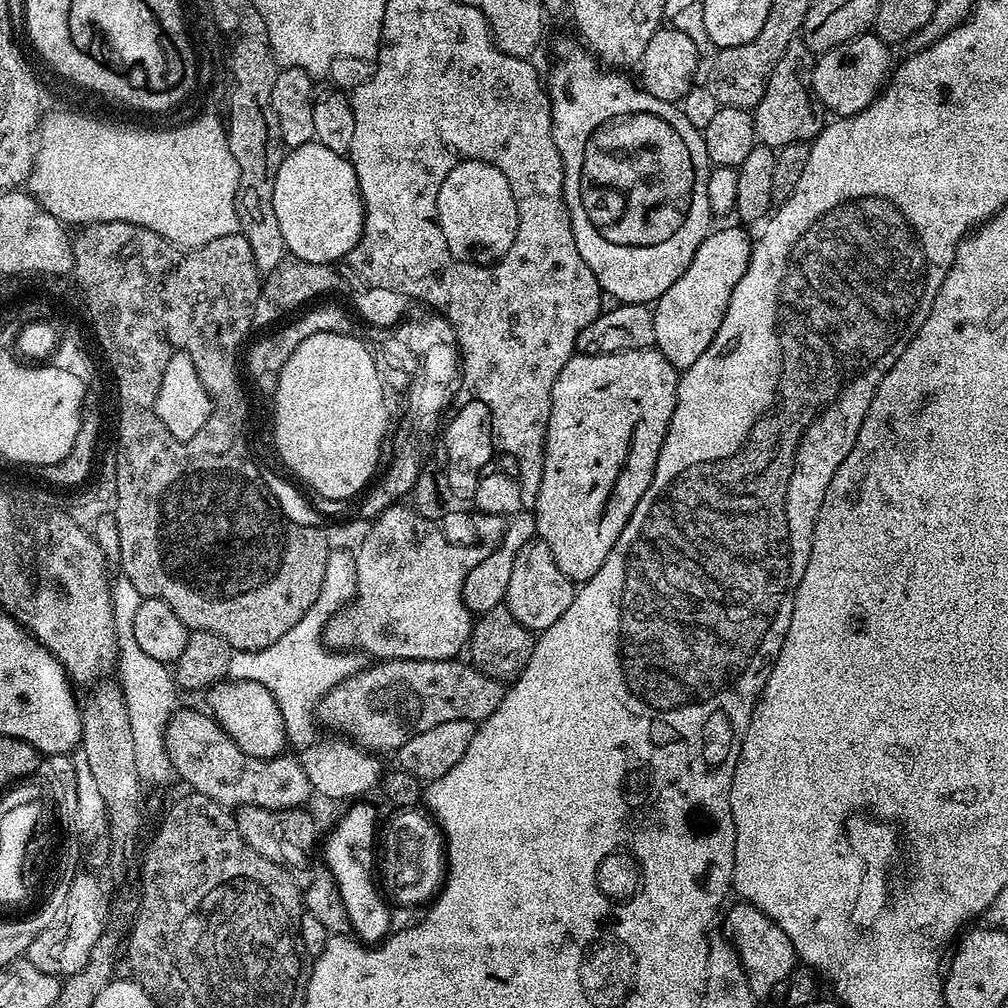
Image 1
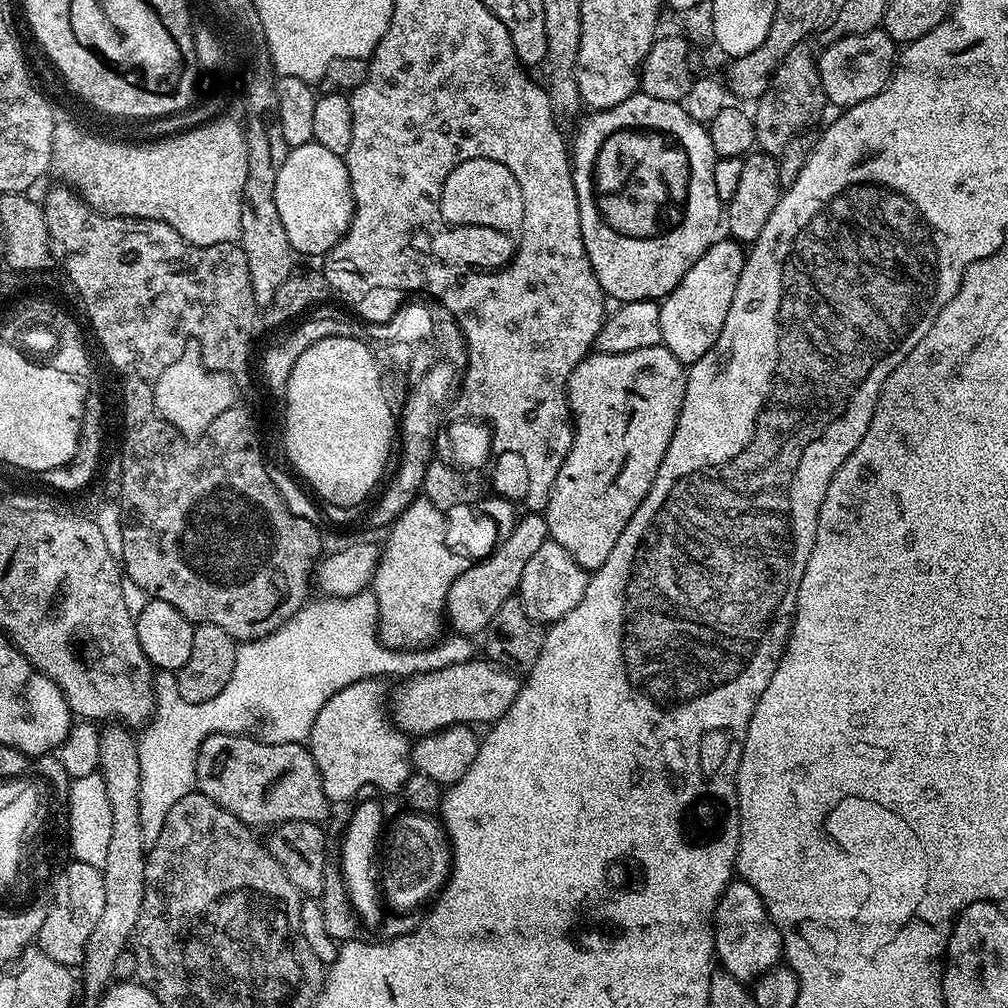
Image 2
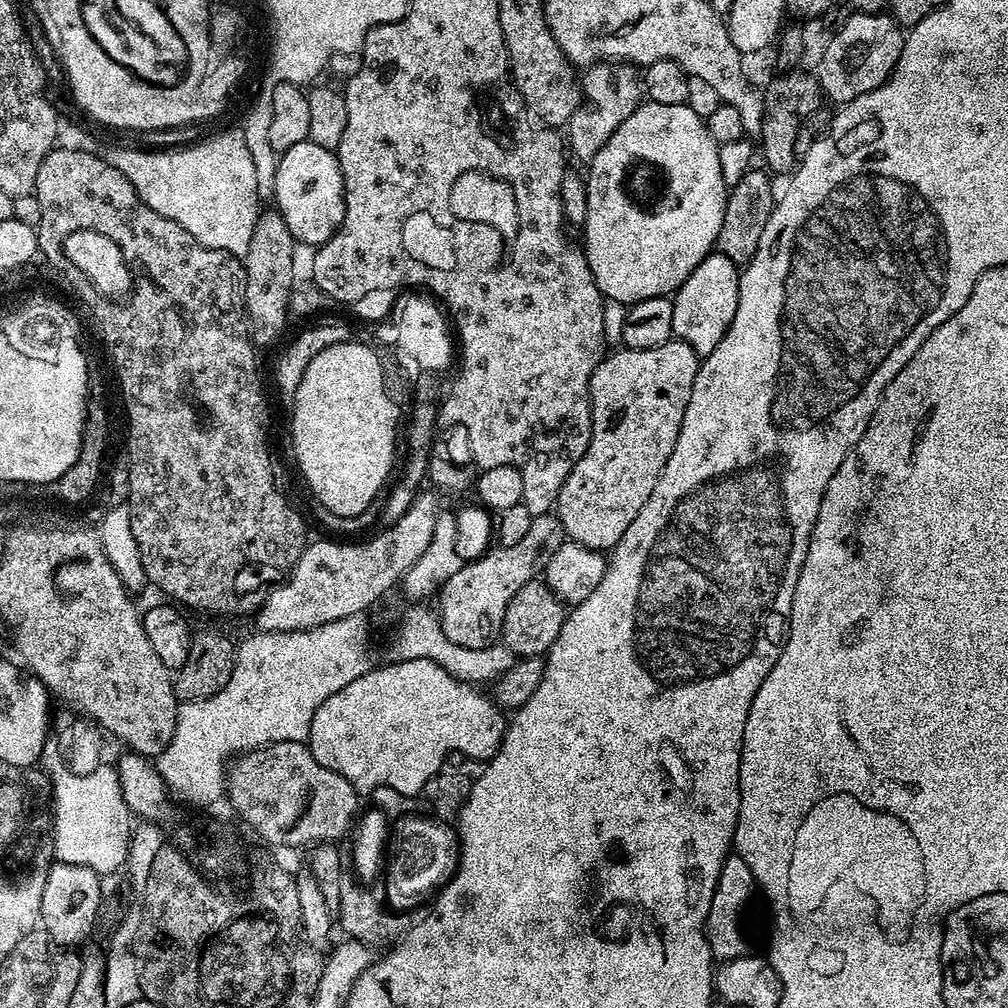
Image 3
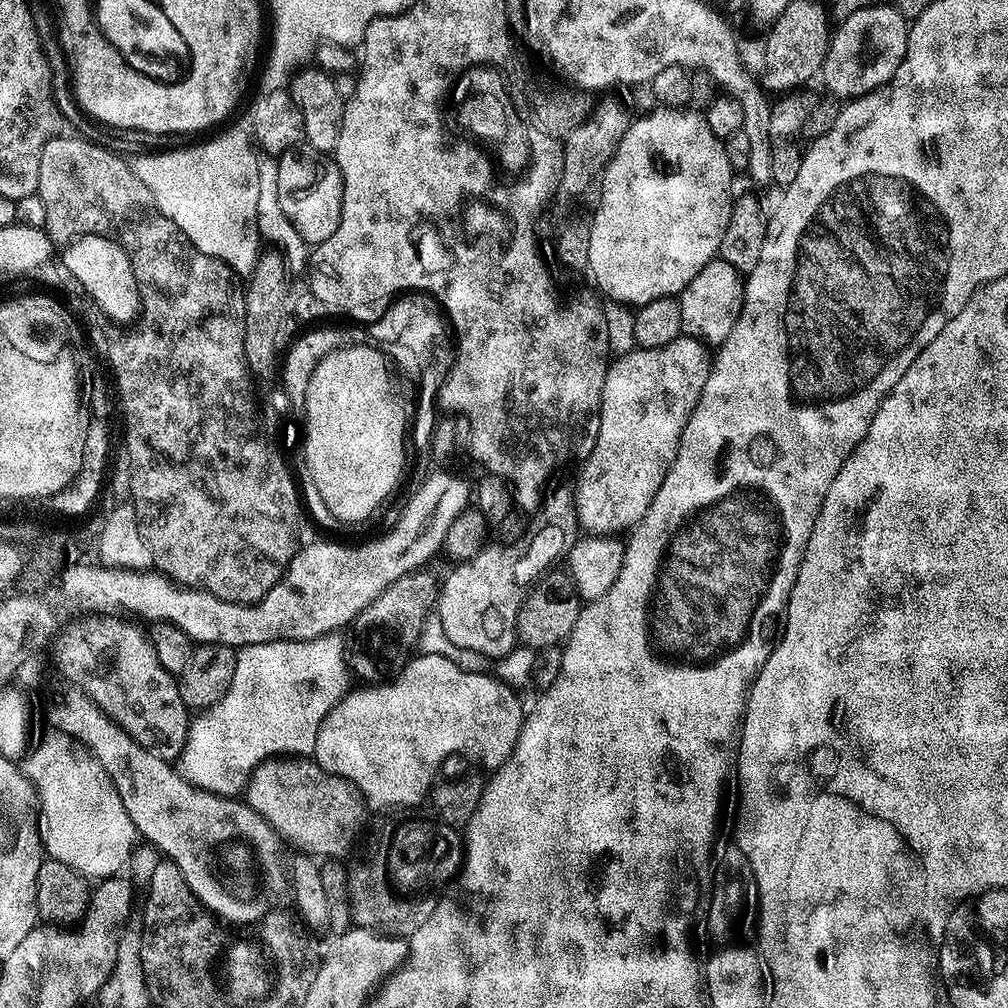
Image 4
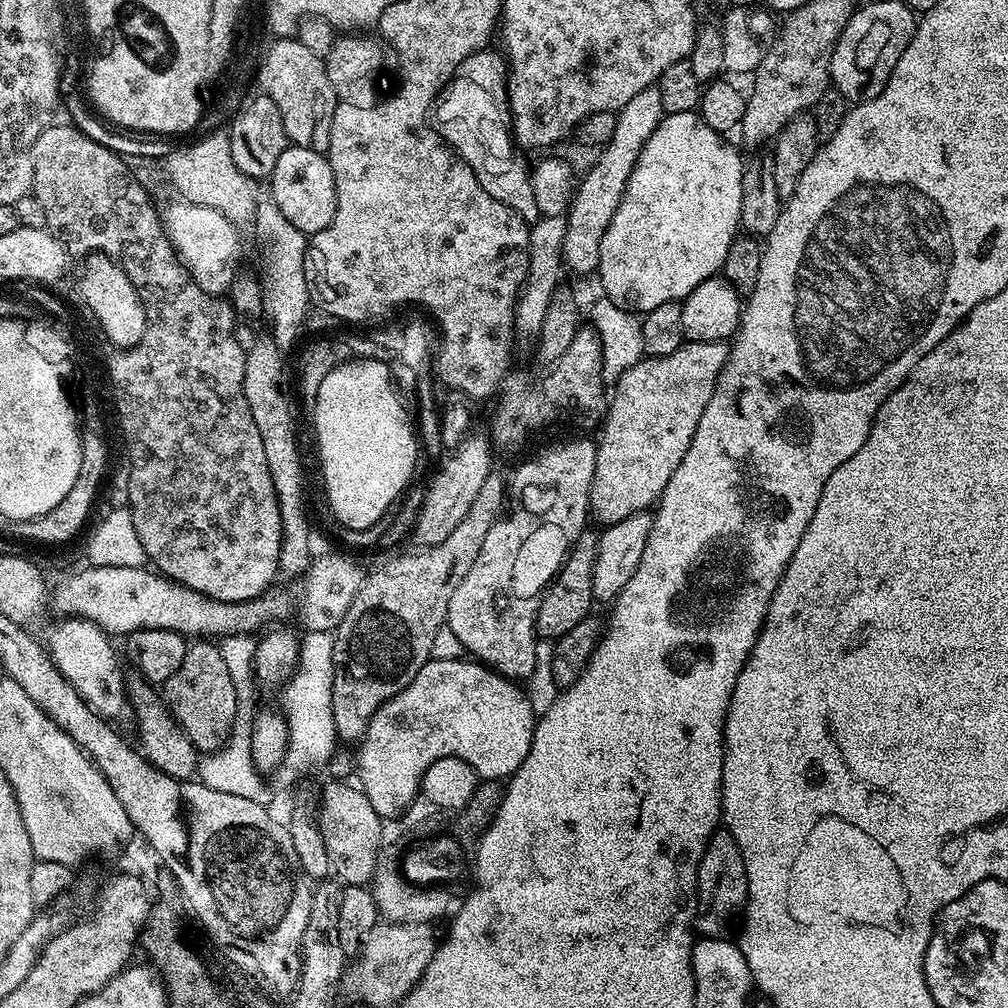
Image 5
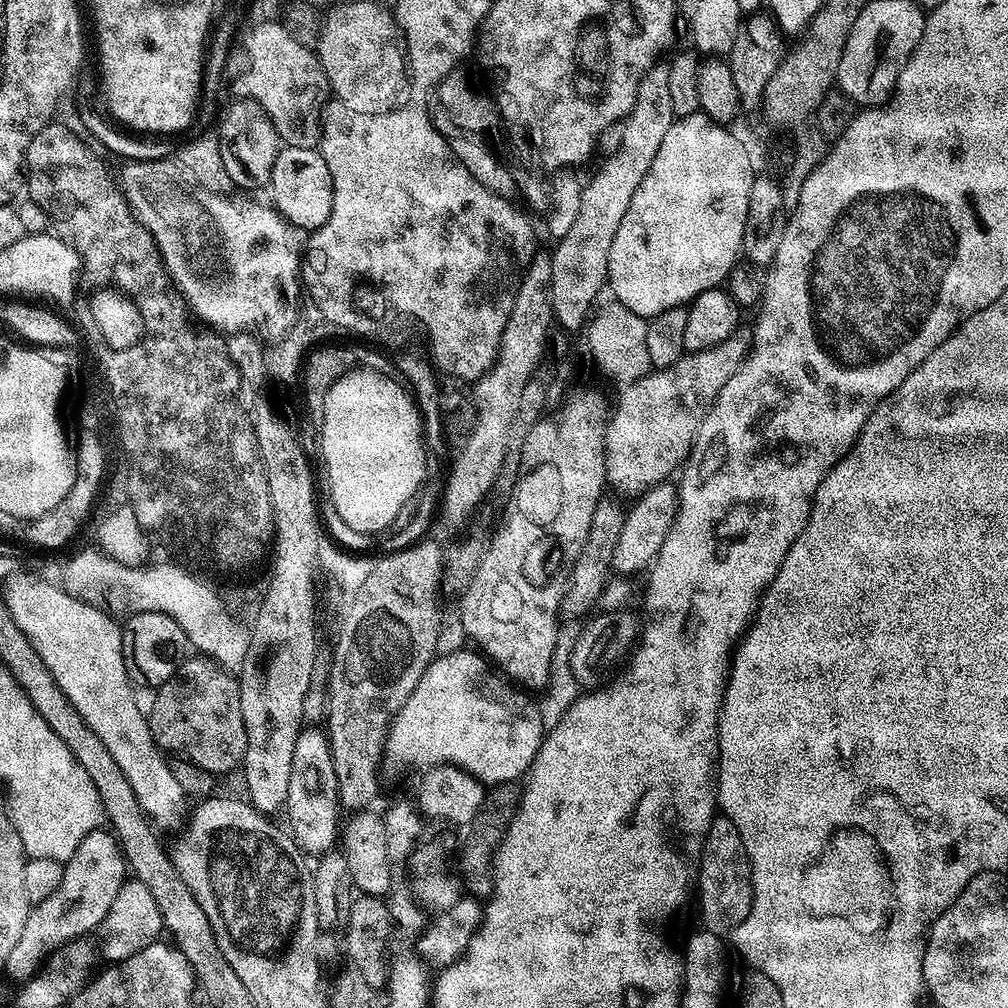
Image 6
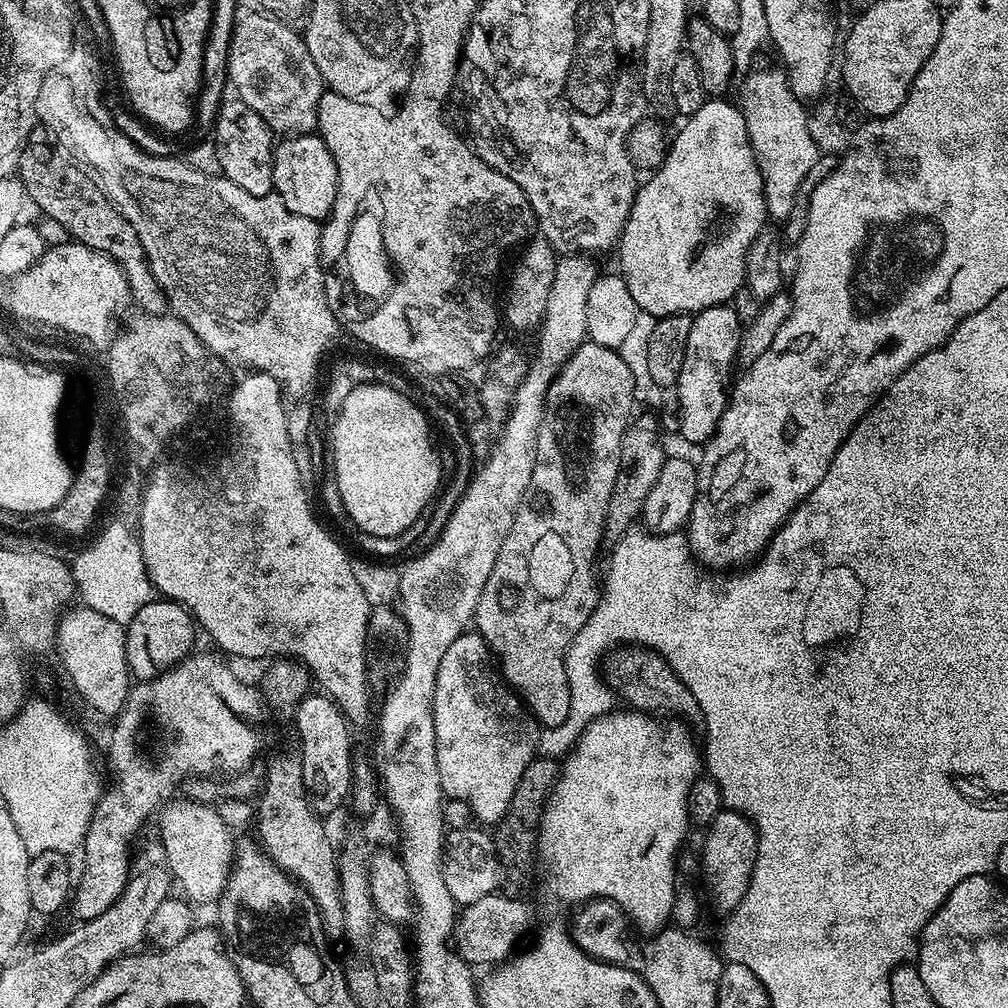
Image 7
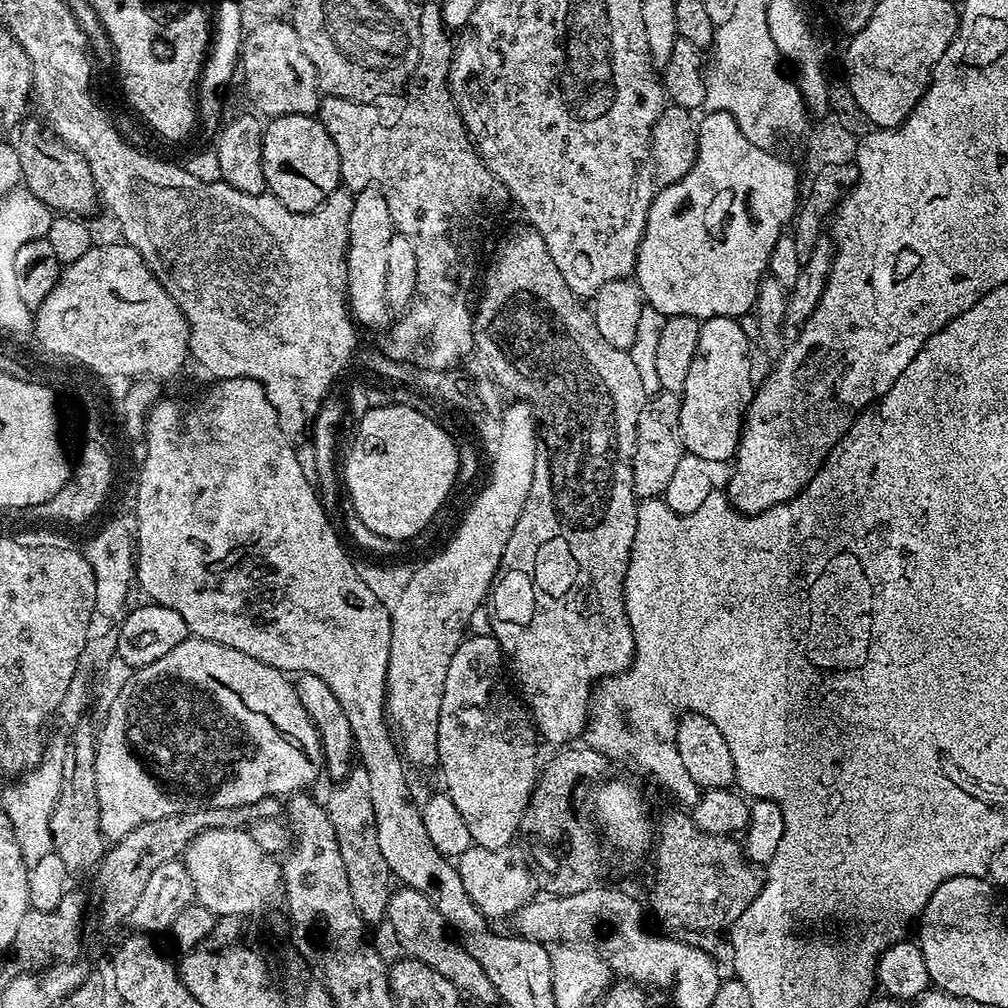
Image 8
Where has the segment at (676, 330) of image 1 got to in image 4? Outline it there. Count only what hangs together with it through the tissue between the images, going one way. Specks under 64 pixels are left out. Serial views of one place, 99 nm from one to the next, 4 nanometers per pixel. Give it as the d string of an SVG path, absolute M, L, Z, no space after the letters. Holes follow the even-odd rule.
M721 258L702 266L702 270L690 278L678 297L682 310L683 335L692 336L706 346L724 344L726 338L730 338L730 330L734 330L734 322L738 322L738 314L742 310L744 281L745 277Z

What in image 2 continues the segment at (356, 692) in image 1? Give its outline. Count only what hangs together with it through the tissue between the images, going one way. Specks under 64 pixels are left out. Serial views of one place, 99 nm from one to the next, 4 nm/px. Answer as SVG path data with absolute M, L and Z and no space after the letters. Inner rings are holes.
M473 658L442 670L421 672L401 681L393 696L392 693L390 696L393 724L405 735L423 736L457 724L478 726L480 722L492 724L500 720L520 693L521 679L489 661L478 660Z

